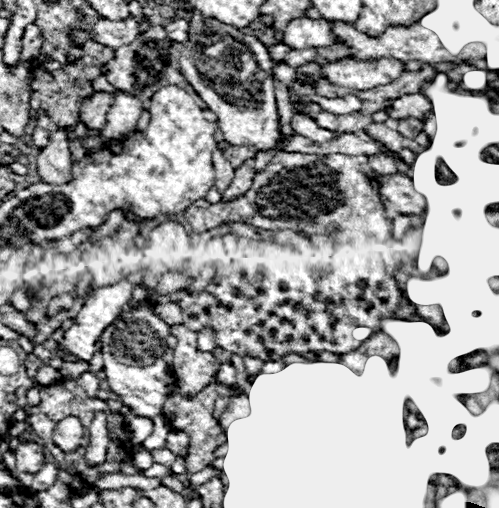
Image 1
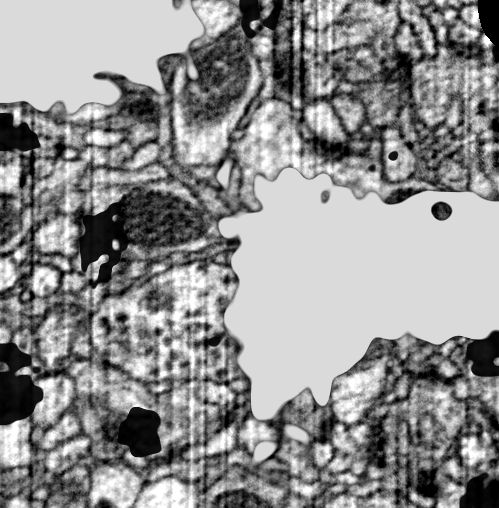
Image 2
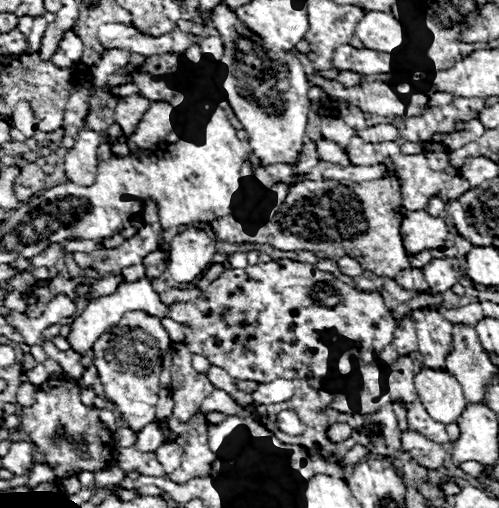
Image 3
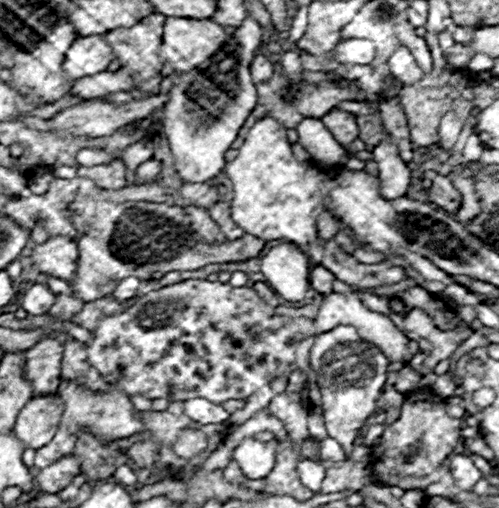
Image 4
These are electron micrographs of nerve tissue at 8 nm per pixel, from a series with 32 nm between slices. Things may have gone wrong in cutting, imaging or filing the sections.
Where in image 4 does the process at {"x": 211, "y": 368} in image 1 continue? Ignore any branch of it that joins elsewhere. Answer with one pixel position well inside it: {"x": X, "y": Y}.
{"x": 292, "y": 407}

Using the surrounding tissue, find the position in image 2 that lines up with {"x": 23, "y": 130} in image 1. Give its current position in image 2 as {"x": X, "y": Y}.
{"x": 425, "y": 125}

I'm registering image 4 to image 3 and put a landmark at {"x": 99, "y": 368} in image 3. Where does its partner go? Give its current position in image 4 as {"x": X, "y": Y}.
{"x": 380, "y": 383}

